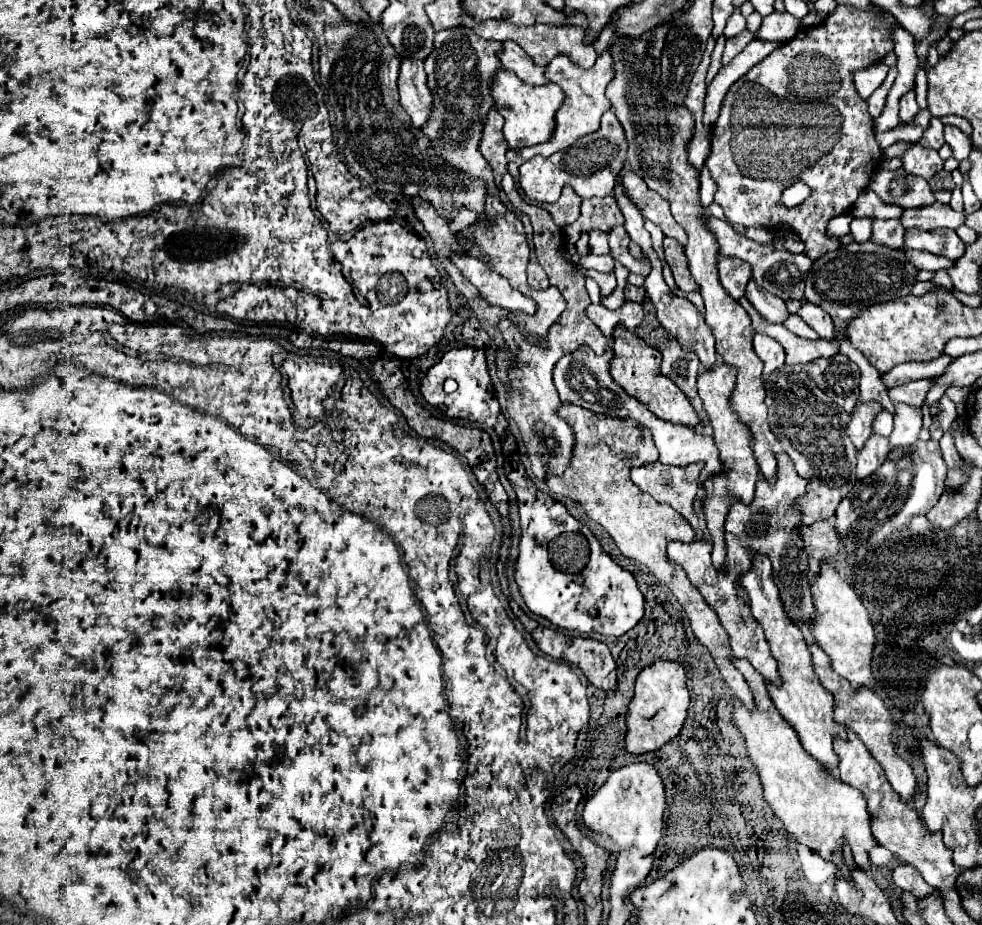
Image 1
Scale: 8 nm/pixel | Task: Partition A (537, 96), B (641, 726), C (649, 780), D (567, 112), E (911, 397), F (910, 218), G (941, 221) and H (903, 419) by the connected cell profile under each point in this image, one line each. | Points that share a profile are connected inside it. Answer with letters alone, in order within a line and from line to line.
A
B
C
D
E
F G
H

